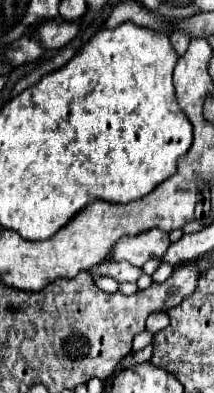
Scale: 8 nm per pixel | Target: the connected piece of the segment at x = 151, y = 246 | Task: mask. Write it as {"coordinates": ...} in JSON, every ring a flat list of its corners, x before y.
{"coordinates":[[153,229,147,233,141,233,133,239,121,239,117,247,113,249,113,255,109,259,113,261,129,261,135,267,143,267,153,257,161,257,169,249,169,233,161,229]]}

